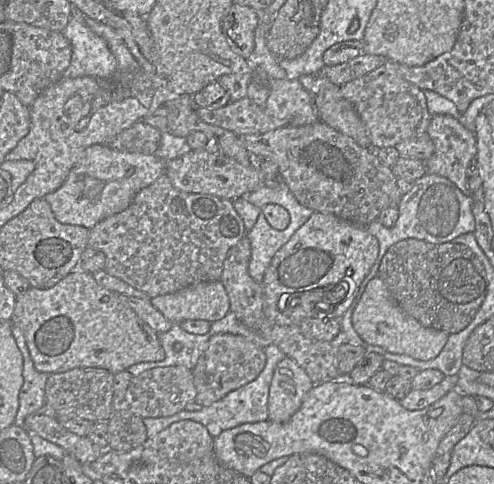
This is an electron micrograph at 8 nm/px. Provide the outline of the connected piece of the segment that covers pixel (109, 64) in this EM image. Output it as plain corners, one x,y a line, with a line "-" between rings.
72,5
69,22
63,31
71,43
72,55
63,77
109,79
118,71
116,58
106,41
89,29
84,18
85,14

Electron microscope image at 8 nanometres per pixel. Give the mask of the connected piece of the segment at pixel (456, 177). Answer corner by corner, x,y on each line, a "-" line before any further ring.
433,115
427,134
434,144
433,155
425,161
427,173
443,176
452,181
463,193
470,195
467,188
466,173
476,160
477,144
473,132
465,128
458,120
449,115

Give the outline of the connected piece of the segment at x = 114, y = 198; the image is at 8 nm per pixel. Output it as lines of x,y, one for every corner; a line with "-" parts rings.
106,144
92,145
81,153
79,160
70,170
63,184
43,199
49,203
55,218
59,222
91,229
105,218
125,210
142,189
150,186
164,174
165,167
166,161
154,154
115,150
109,148

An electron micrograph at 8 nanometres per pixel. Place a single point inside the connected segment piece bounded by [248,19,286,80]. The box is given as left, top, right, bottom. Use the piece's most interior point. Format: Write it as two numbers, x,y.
261,58

